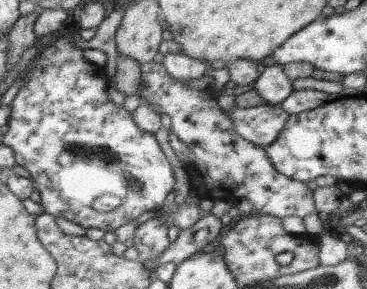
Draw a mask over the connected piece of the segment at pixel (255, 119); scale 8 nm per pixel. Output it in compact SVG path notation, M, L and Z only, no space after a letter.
M264 103L256 107L236 106L226 110L236 133L244 140L266 147L279 137L289 113L280 105Z

